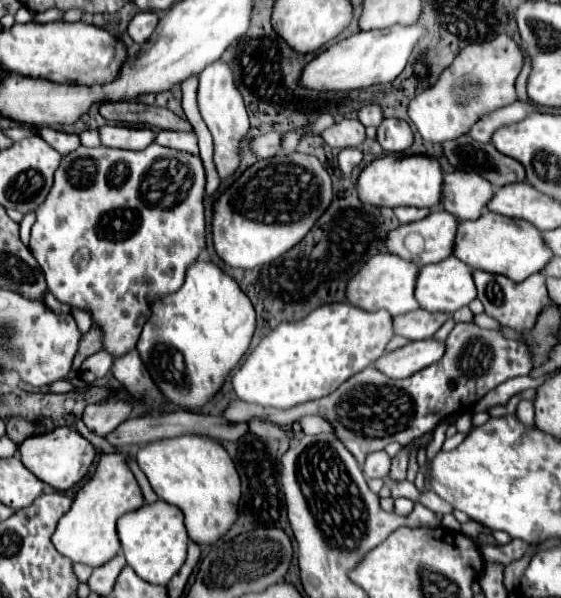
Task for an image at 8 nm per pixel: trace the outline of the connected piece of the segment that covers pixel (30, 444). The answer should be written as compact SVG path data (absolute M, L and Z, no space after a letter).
M57 428L57 430L51 430L49 434L39 434L39 436L27 438L19 446L19 456L21 456L21 462L37 478L41 478L41 482L49 484L55 490L69 490L89 472L89 466L95 458L95 448L77 430Z

